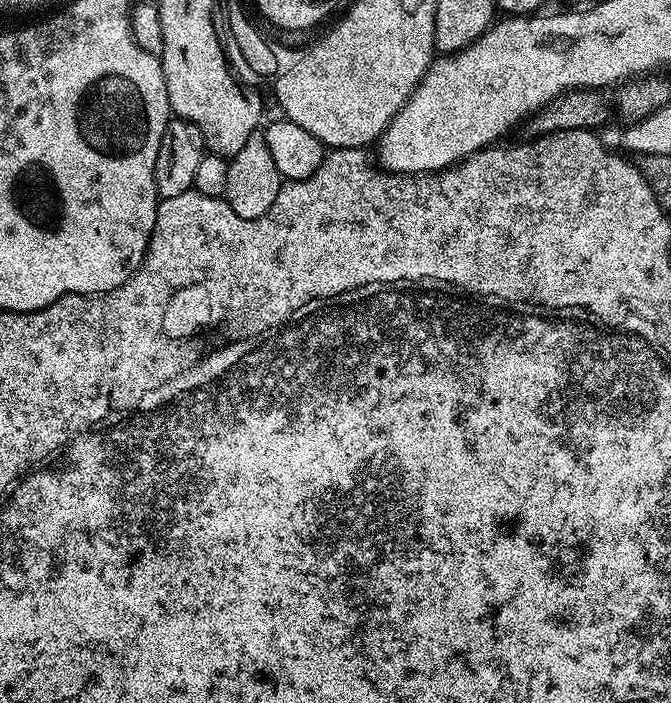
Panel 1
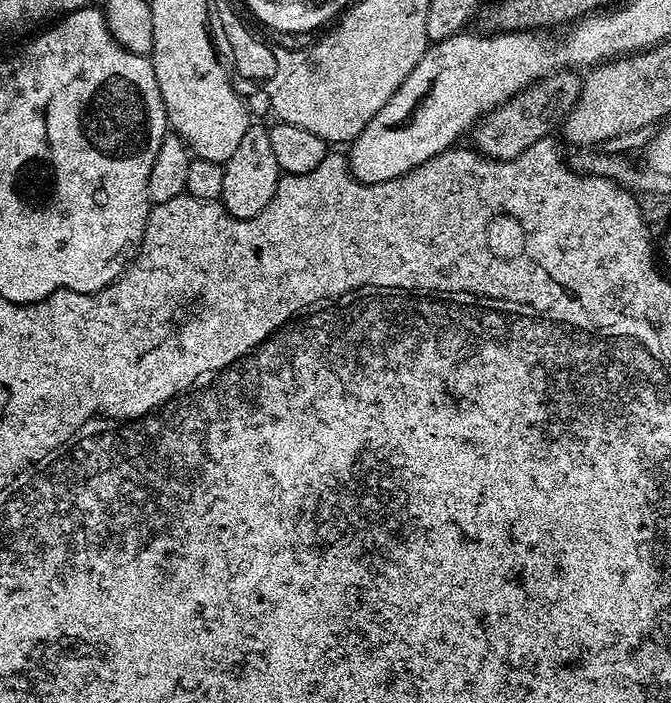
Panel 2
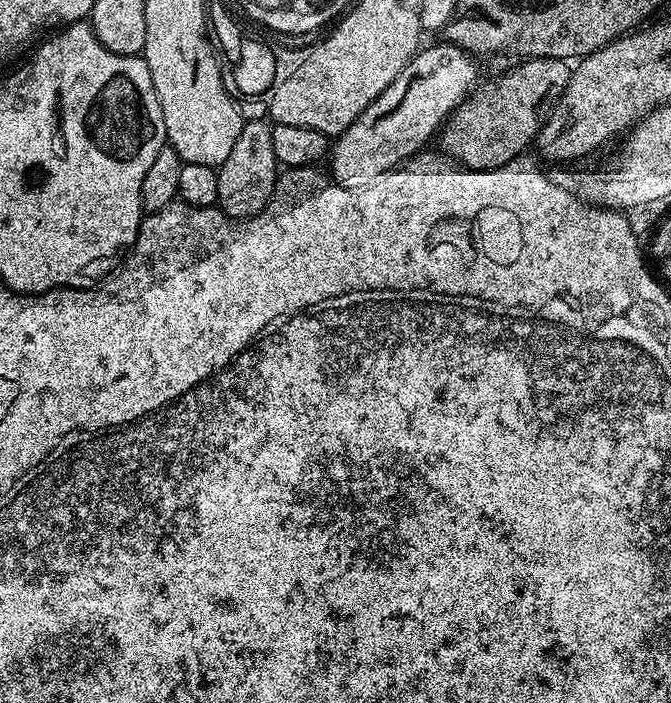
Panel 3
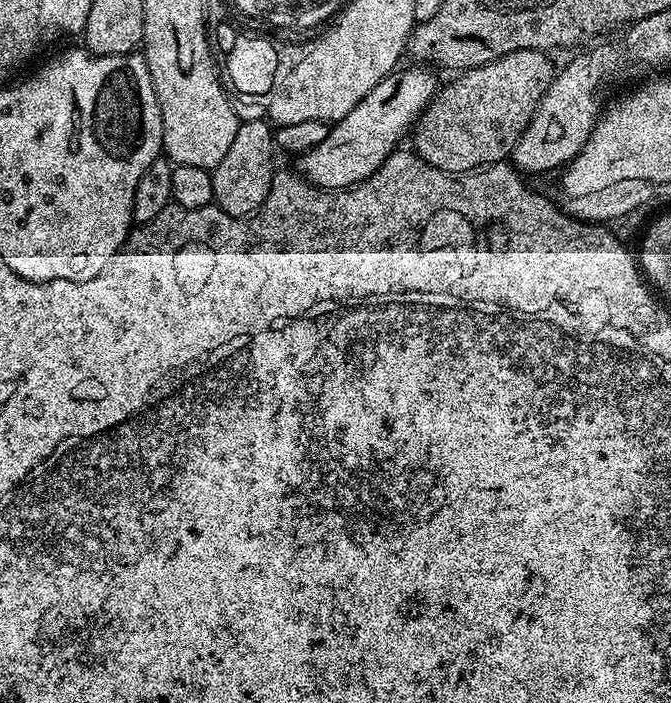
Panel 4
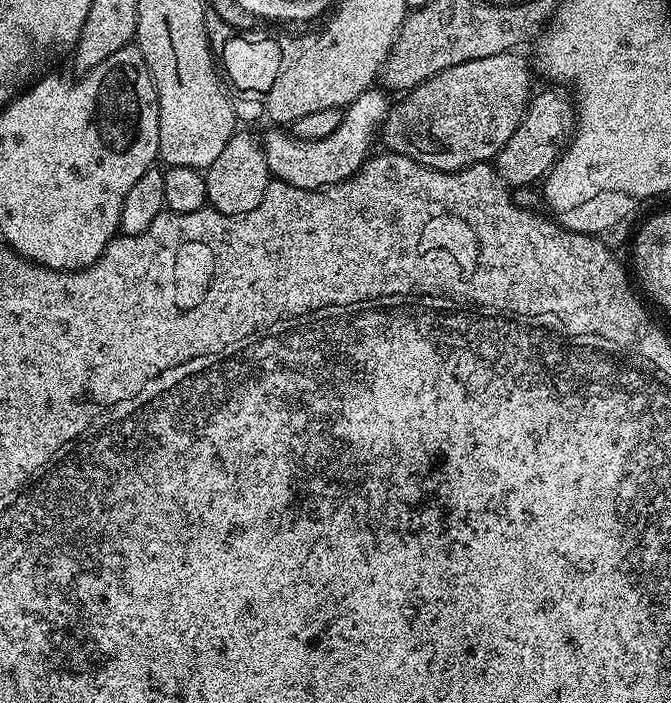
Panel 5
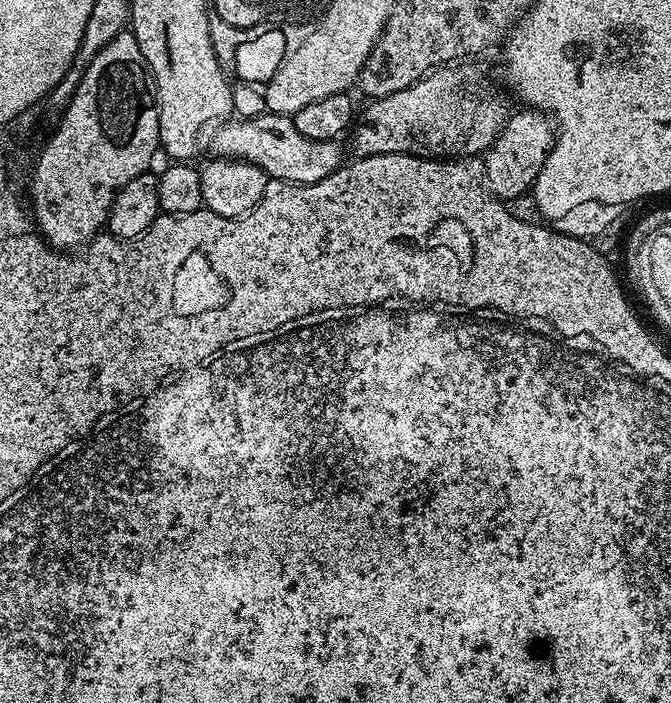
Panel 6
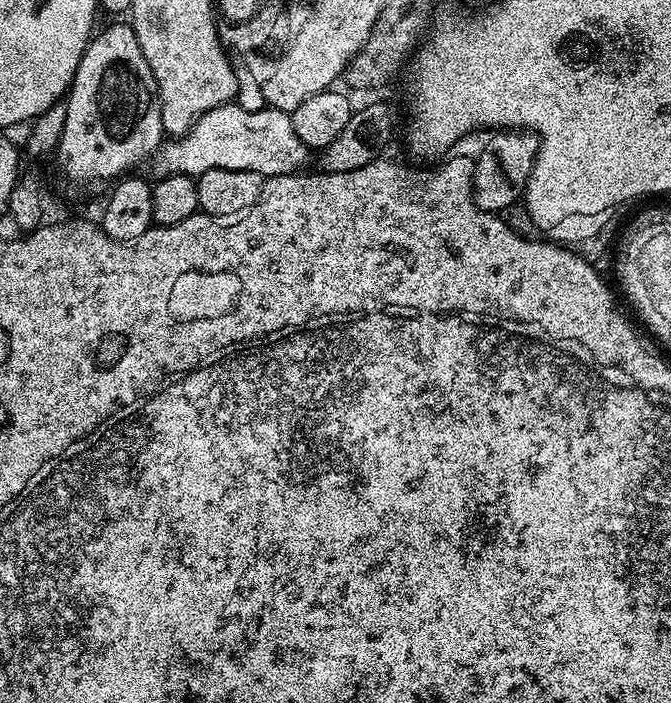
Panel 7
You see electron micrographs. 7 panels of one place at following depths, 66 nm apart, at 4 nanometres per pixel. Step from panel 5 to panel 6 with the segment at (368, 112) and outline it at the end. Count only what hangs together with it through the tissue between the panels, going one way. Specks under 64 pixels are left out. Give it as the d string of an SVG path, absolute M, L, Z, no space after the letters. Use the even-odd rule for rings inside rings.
M265 111L263 116L228 118L216 130L212 136L212 148L217 157L245 160L261 168L271 179L282 182L322 182L322 178L337 172L346 160L339 139L306 138L306 134L298 134L298 126L294 126L291 116L279 116L276 112Z

